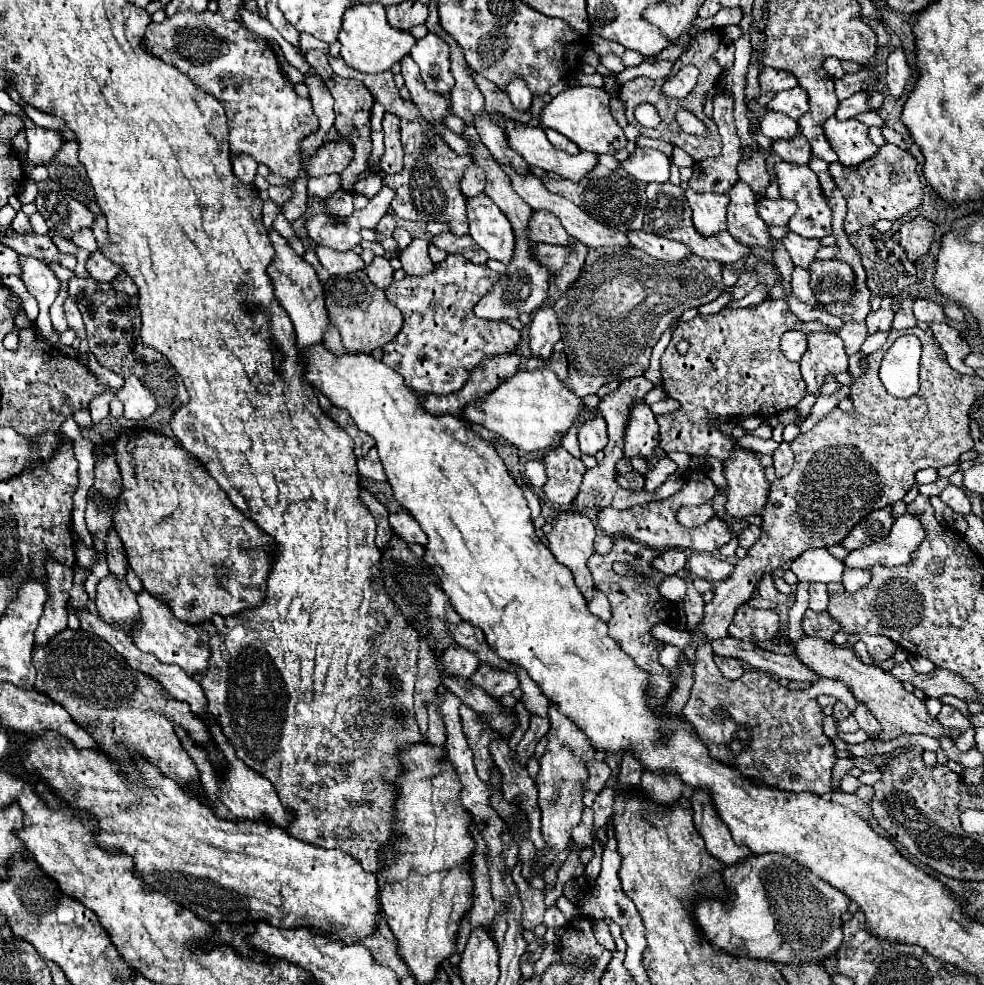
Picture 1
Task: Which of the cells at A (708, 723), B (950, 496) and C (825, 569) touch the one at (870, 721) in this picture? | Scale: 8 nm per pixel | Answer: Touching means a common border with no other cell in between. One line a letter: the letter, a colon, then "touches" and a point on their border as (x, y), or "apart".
A: touches (855, 706)
B: apart
C: apart

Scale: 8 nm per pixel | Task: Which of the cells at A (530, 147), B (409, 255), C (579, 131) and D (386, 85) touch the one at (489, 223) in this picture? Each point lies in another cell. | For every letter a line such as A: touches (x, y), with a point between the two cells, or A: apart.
A: apart
B: apart
C: apart
D: touches (467, 216)

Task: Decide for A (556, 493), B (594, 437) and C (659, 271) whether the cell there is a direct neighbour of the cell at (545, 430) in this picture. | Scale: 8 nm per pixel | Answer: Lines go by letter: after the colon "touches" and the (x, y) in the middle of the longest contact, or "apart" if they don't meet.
A: touches (552, 448)
B: touches (590, 419)
C: touches (571, 389)

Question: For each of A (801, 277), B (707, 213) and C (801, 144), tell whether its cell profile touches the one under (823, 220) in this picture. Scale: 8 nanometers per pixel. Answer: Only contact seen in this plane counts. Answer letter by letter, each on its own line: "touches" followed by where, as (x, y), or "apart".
A: apart
B: apart
C: touches (794, 163)

